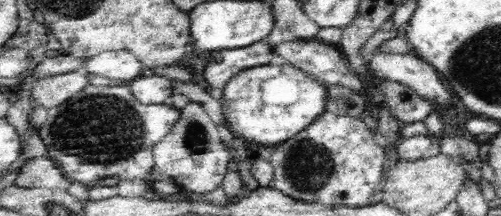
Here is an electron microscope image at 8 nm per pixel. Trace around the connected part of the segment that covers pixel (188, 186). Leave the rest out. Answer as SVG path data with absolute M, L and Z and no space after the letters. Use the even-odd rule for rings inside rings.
M189 102L179 112L180 119L174 122L170 133L155 145L155 165L151 175L145 179L119 181L117 184L118 196L140 197L146 190L152 189L155 179L160 174L170 176L179 187L198 194L221 187L228 171L229 152L221 140L218 125L210 119L209 111L200 104Z

